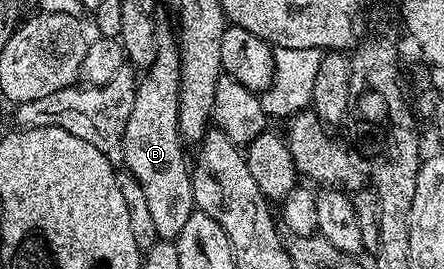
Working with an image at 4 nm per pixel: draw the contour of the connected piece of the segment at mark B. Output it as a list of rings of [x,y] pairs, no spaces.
[[[163,27],[155,30],[155,58],[151,66],[138,78],[135,87],[135,106],[129,115],[129,123],[125,123],[125,135],[121,146],[126,172],[131,173],[141,189],[145,191],[145,199],[152,213],[156,238],[174,241],[181,235],[189,215],[197,212],[191,186],[189,157],[183,154],[185,142],[179,136],[179,42],[174,32]]]

